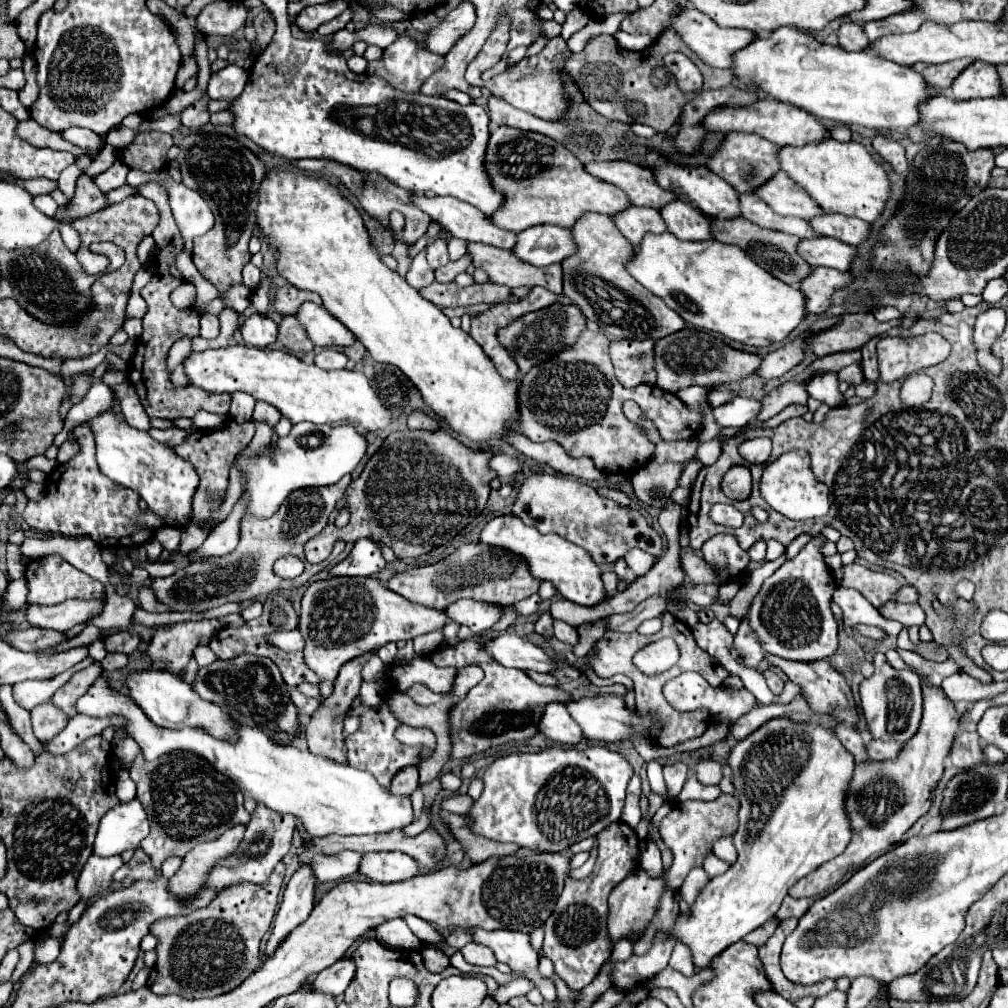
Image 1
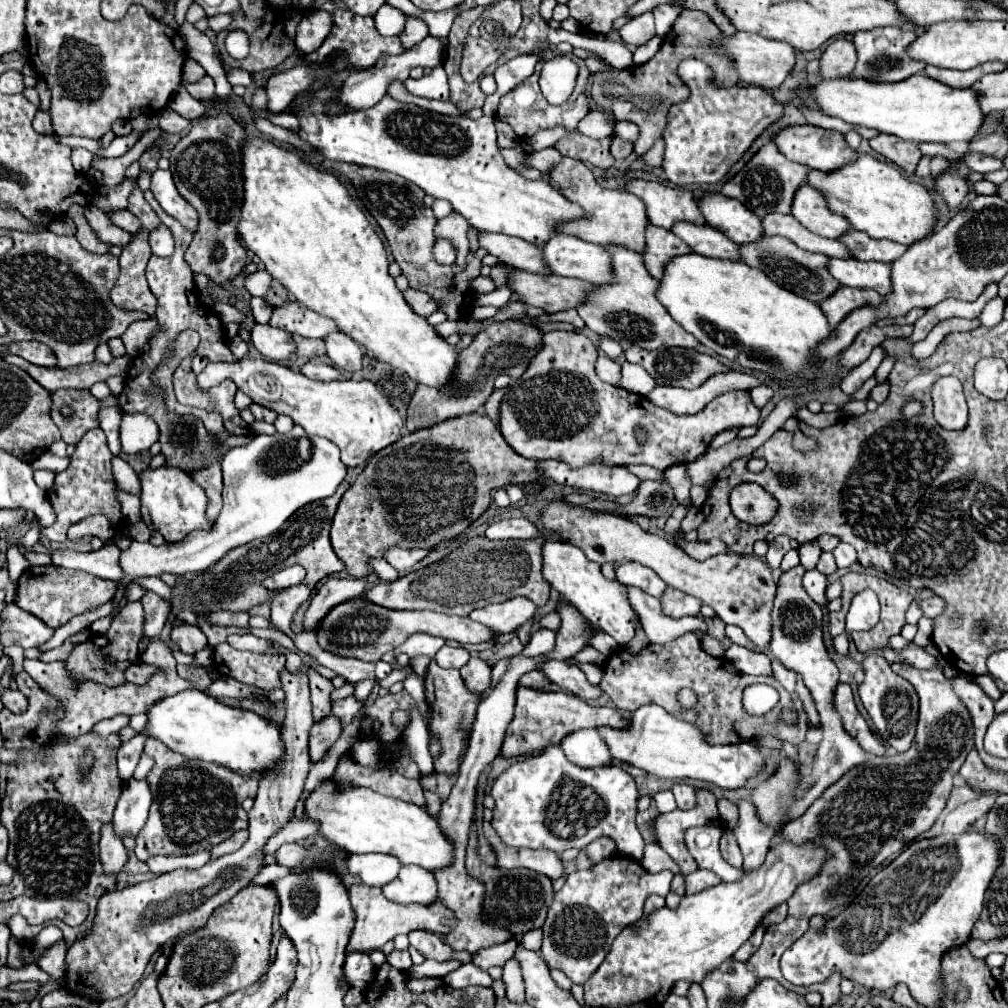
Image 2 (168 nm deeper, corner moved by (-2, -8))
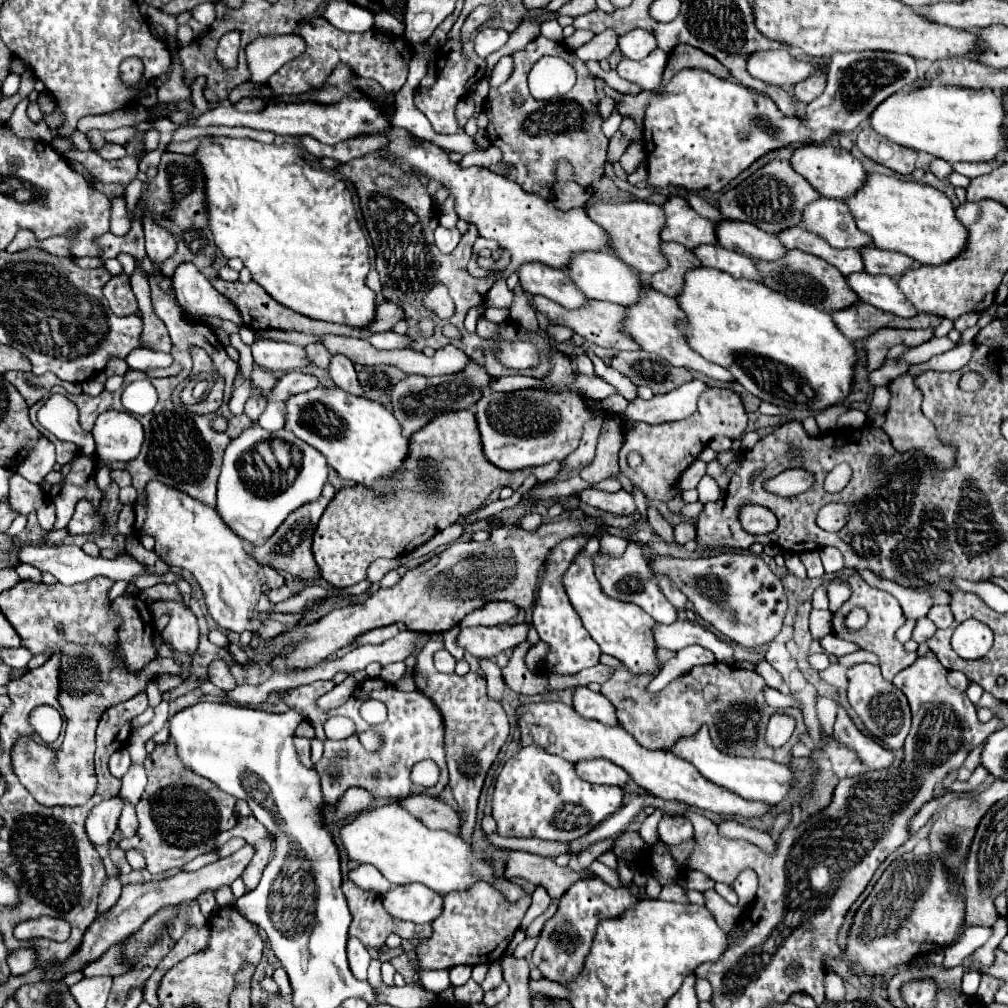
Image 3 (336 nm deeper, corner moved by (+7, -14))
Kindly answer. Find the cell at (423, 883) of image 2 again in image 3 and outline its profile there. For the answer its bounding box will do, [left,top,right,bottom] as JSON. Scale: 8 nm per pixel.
[382,884,442,924]

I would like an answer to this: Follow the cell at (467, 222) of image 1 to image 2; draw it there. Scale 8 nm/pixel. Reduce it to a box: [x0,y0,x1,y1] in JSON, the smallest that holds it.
[479,232,551,276]

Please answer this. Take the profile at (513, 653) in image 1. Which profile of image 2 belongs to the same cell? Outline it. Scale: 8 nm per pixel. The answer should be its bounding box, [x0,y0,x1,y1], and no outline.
[541,662,603,700]

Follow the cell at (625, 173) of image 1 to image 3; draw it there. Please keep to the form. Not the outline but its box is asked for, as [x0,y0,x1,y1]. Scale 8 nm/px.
[660,196,716,248]

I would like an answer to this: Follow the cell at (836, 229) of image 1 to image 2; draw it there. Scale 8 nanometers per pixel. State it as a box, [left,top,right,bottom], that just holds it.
[841,230,907,264]

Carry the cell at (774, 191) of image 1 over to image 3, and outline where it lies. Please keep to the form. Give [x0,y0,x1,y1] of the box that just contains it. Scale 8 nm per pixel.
[802,198,870,248]

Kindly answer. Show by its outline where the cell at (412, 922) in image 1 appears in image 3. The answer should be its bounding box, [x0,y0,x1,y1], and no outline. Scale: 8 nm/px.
[418,966,450,994]

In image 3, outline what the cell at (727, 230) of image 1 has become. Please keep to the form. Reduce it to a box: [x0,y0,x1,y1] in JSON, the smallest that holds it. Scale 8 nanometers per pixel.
[756,250,860,312]

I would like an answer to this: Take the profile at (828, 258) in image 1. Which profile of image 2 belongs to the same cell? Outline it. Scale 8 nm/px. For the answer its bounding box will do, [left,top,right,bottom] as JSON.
[829,258,891,296]

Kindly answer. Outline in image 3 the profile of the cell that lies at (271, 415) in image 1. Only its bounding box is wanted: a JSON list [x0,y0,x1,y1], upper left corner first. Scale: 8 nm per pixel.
[244,398,266,422]

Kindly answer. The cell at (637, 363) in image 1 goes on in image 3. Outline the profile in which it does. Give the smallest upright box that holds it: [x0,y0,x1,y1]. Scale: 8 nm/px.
[576,348,596,376]

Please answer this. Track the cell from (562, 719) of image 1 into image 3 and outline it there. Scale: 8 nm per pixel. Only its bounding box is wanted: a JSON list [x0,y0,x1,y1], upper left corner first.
[574,758,628,786]

